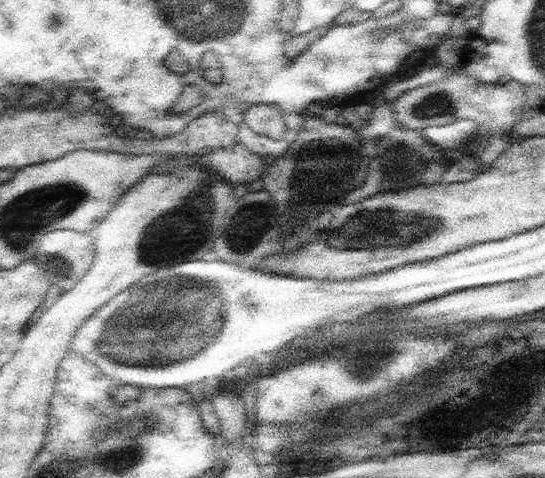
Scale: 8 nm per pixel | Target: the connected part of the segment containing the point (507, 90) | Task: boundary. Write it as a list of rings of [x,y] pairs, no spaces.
[[[457,65],[453,72],[440,82],[406,91],[396,98],[393,102],[395,126],[422,131],[427,126],[442,126],[456,120],[474,121],[480,126],[485,126],[492,136],[488,139],[485,149],[478,150],[478,168],[475,172],[475,176],[478,177],[510,146],[508,141],[519,123],[525,96],[521,82],[509,80],[506,83],[482,84],[473,76],[465,74]]]

